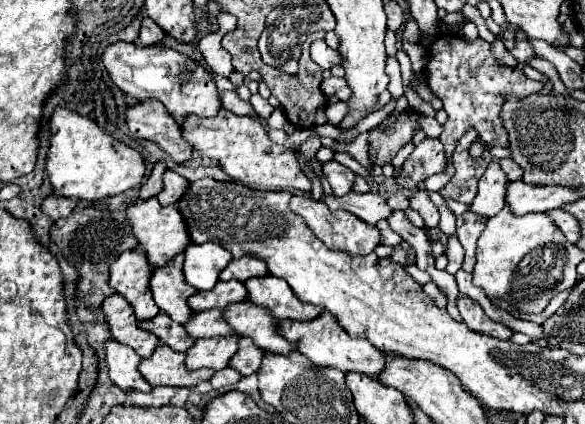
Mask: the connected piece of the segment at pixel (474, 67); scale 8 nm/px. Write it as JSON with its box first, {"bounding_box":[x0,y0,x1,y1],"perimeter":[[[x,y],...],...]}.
{"bounding_box":[426,33,544,165],"perimeter":[[[442,33],[430,45],[426,79],[428,79],[428,87],[436,97],[442,99],[444,111],[448,113],[448,123],[444,125],[444,133],[440,135],[448,165],[452,165],[452,153],[460,137],[468,129],[474,129],[480,135],[480,139],[486,143],[508,147],[508,133],[504,131],[498,117],[500,103],[504,103],[508,95],[526,97],[544,89],[542,81],[528,79],[520,67],[502,65],[494,57],[492,45],[486,43],[484,39],[464,41],[458,33]]]}

